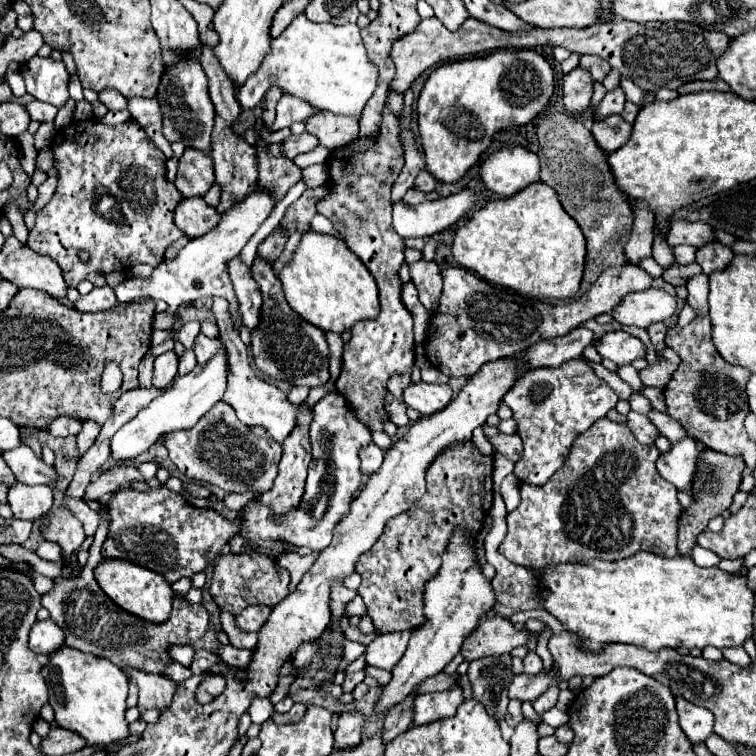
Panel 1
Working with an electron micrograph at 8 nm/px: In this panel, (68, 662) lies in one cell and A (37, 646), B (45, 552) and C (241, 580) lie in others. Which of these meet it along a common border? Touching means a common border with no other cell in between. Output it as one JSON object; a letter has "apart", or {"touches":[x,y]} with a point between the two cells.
{"A":{"touches":[57,649]},"B":"apart","C":"apart"}

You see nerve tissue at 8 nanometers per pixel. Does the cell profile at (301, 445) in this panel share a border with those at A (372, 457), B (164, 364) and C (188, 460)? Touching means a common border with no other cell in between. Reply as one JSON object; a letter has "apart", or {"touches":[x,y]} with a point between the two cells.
{"A":"apart","B":"apart","C":{"touches":[277,471]}}

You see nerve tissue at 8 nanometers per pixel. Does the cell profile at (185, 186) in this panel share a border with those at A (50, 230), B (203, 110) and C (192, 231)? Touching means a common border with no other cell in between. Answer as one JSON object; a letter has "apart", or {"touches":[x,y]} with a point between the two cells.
{"A":{"touches":[178,190]},"B":{"touches":[198,149]},"C":{"touches":[193,197]}}

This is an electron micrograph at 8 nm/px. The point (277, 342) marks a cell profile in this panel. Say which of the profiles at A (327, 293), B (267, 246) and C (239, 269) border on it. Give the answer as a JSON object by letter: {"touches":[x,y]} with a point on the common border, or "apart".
{"A":{"touches":[293,309]},"B":{"touches":[265,259]},"C":{"touches":[261,298]}}

